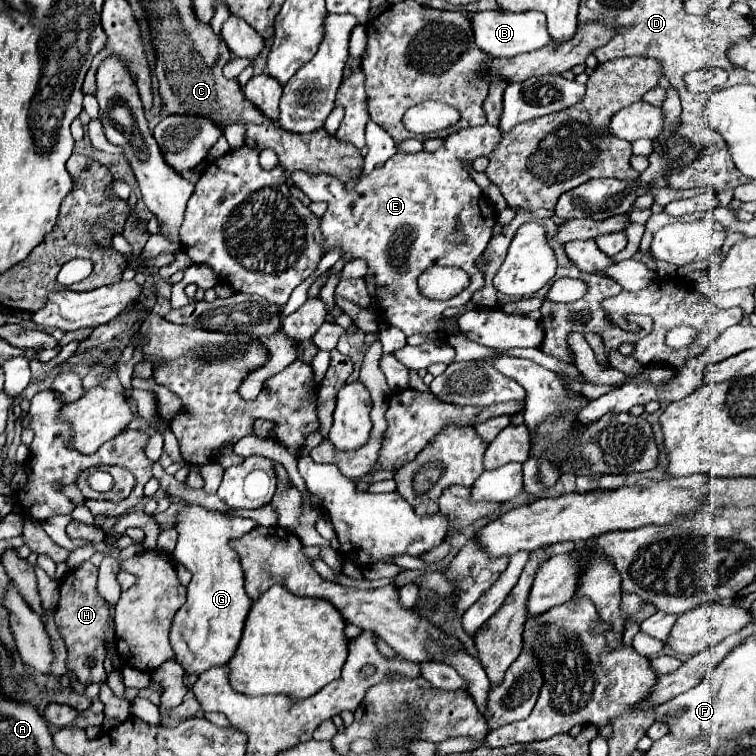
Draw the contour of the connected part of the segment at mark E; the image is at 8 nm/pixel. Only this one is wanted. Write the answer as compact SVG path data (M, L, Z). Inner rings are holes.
M480 125L468 127L454 135L446 137L446 145L438 151L420 151L420 153L406 153L398 151L392 159L388 159L382 167L374 169L370 175L362 177L356 187L346 189L338 179L330 175L308 175L303 171L295 171L291 178L297 186L310 199L326 201L328 213L320 219L320 231L324 237L324 253L334 247L340 247L340 259L354 261L364 259L368 265L368 275L374 275L376 285L376 305L380 317L404 331L408 337L418 333L434 333L434 331L456 331L458 323L454 319L442 317L444 309L454 305L466 305L470 295L484 287L484 275L474 267L474 259L486 249L492 229L496 225L492 205L488 203L482 189L474 183L474 179L464 171L462 159L474 161L476 157L490 155L490 151L498 145L502 133L494 125ZM432 265L446 265L446 267L460 267L470 275L470 285L458 296L446 301L430 301L418 293L418 277Z

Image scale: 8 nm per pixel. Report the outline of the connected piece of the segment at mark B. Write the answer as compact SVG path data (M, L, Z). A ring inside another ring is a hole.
M478 11L472 13L468 19L474 31L476 47L494 57L514 57L518 53L528 53L550 43L550 35L546 31L546 15L538 11L526 11L526 13Z

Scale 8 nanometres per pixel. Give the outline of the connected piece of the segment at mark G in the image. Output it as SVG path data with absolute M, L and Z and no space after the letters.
M186 503L176 515L178 543L174 557L192 573L192 581L188 585L188 599L174 617L170 641L176 661L188 675L200 675L210 667L226 665L238 647L252 601L244 591L244 571L230 541L240 539L254 527L256 521L252 519L210 511L198 503Z

